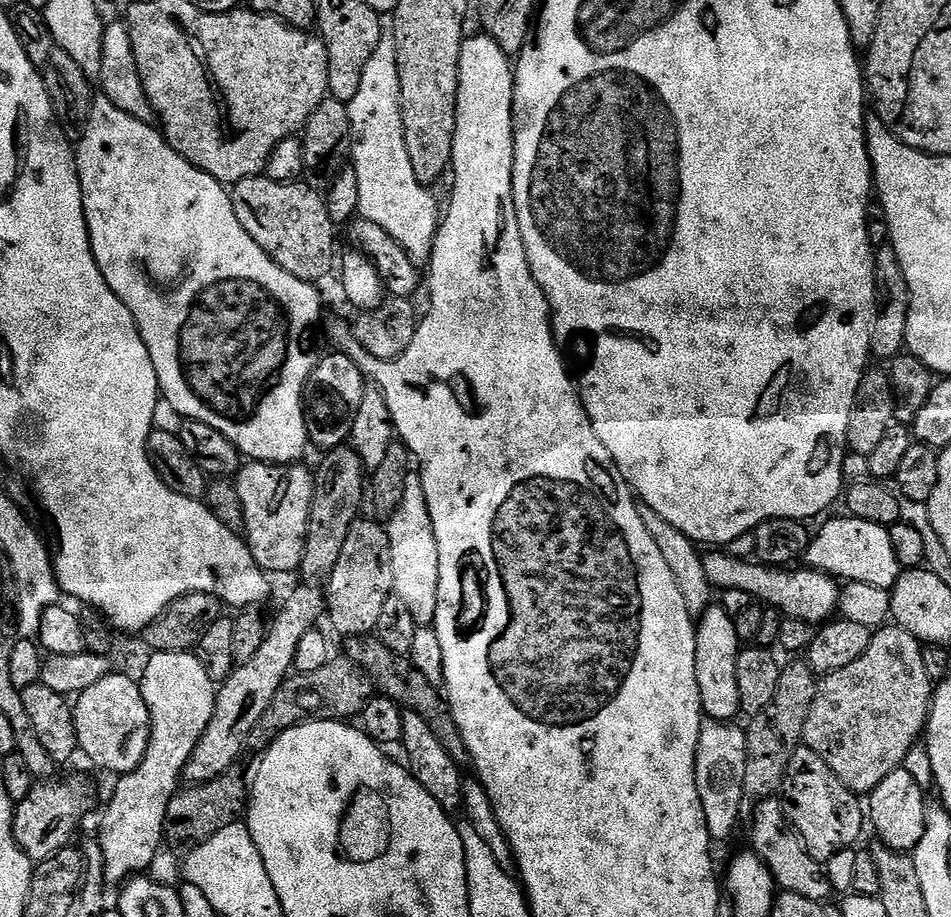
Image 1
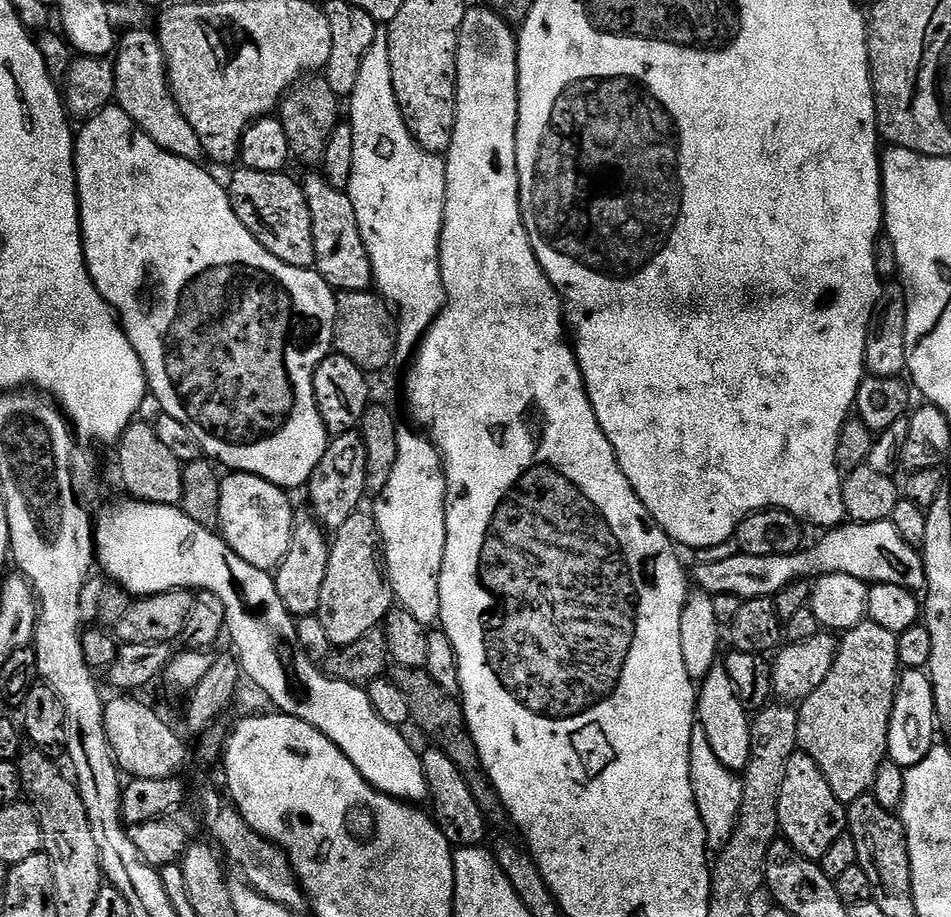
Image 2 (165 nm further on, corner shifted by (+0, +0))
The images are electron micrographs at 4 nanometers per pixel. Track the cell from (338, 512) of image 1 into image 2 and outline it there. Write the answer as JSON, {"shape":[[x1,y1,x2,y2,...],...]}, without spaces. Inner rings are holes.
{"shape":[[303,507,295,509,290,550,274,572,278,594,293,618,316,615,318,598,322,594,322,582,326,578,326,566,330,562,330,554,328,553,330,540,326,535,326,530,313,516,311,507]]}

